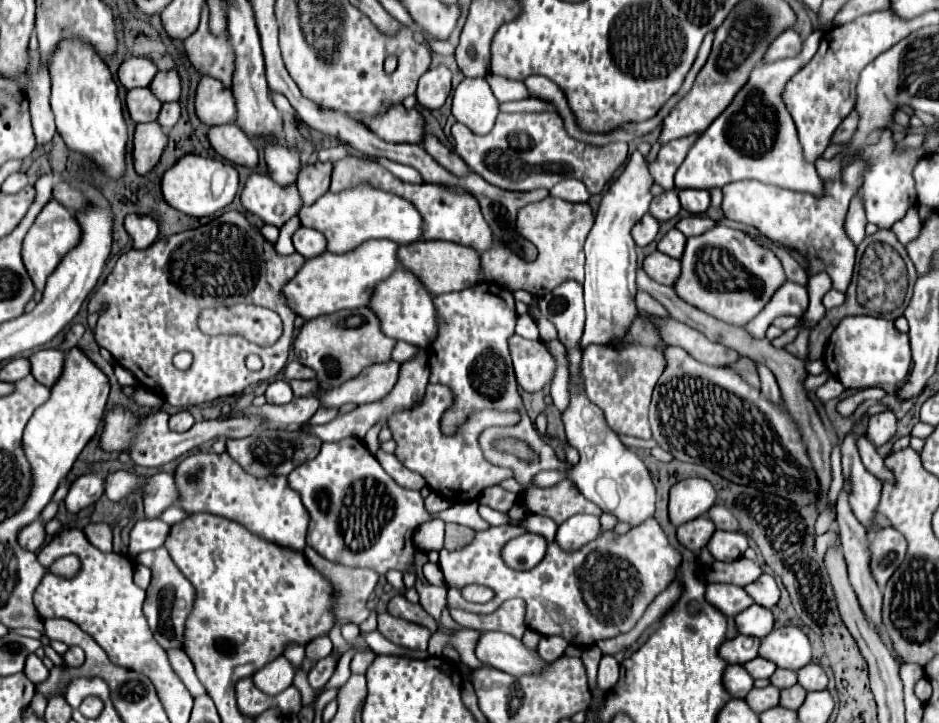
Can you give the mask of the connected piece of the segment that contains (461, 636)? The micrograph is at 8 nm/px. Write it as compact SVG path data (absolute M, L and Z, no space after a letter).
M459 630L455 632L455 648L461 656L461 660L471 669L477 669L483 666L480 661L473 661L473 650L481 638L481 632L475 630Z

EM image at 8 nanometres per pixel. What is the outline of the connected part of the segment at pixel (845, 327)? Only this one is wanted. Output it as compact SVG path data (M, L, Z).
M845 316L833 330L823 362L831 376L835 376L845 388L871 388L881 384L901 386L911 368L909 336L899 332L891 320L875 316Z

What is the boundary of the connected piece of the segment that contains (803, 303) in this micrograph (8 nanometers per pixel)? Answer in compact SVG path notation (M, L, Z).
M785 282L775 296L771 298L771 302L767 304L767 308L763 308L763 312L751 320L745 330L751 334L751 338L765 338L765 330L771 326L771 322L779 316L797 316L801 318L803 312L807 310L809 304L809 296L807 296L807 288L795 282Z

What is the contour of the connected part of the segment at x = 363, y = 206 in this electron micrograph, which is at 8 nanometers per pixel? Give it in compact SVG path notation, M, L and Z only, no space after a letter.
M357 184L341 192L327 192L315 204L303 206L299 212L303 226L319 230L327 238L327 250L345 254L371 238L387 238L397 244L411 244L423 236L423 218L419 210L405 198L373 188L371 184Z

